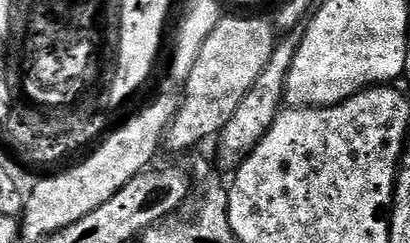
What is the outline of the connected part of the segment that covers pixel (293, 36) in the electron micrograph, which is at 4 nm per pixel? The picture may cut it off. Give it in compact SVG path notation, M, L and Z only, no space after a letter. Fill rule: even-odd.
M300 28L290 30L277 41L266 68L262 68L262 76L254 80L254 88L250 88L250 92L242 96L242 104L238 104L238 112L234 112L234 116L230 116L230 120L220 129L215 145L217 144L216 150L220 153L222 169L235 172L255 146L263 140L266 132L270 132L274 120L281 114L288 93L288 77L294 64L294 56L298 56L298 48L302 44L304 33L305 31Z

